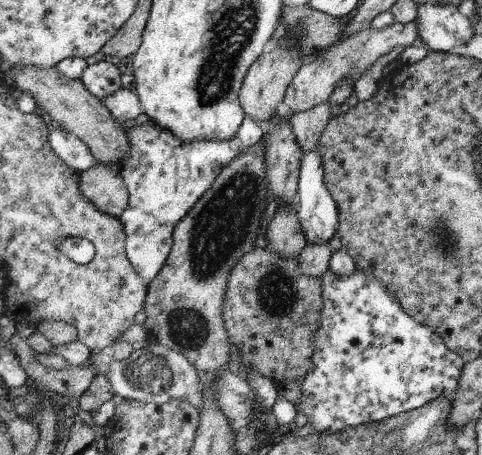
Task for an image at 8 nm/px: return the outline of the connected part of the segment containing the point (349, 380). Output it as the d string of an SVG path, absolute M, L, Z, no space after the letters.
M326 271L326 274L320 279L322 284L323 309L321 310L321 325L313 336L313 345L315 346L313 354L313 370L310 371L300 383L302 396L300 404L296 404L297 412L303 412L307 416L308 422L313 424L318 433L333 433L341 431L346 427L355 427L362 423L371 423L376 420L384 420L400 413L405 413L418 407L423 407L431 400L439 397L452 398L455 390L459 387L459 378L466 370L466 362L459 353L452 351L447 347L443 337L429 326L421 325L415 321L407 312L402 310L401 304L395 297L387 291L387 288L369 273L358 271L345 279L339 279L332 271Z

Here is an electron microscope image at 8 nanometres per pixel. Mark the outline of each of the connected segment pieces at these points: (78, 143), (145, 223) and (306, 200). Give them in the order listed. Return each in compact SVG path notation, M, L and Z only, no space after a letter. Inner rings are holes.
M53 126L49 143L52 150L64 161L64 164L76 170L78 174L82 174L96 164L89 146L67 130Z
M147 121L127 132L129 152L120 174L128 190L127 207L120 215L126 229L128 260L144 280L152 282L166 266L176 226L215 182L219 172L235 159L241 141L195 141L181 143L176 135Z
M317 150L304 153L302 157L295 205L307 245L329 244L339 229L339 212L336 201L324 184L322 159Z

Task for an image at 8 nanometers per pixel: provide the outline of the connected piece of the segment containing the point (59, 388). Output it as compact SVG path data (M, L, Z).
M17 332L10 338L10 345L19 357L20 367L26 372L28 378L41 388L56 392L62 398L78 400L96 376L96 367L75 367L56 370L45 367L36 358L36 351L29 345L28 337L19 335Z

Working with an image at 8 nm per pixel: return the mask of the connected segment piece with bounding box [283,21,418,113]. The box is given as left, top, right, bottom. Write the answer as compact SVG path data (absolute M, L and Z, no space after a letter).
M394 21L389 27L381 29L370 25L344 40L340 40L340 42L328 48L325 53L306 60L289 82L283 100L284 104L292 112L297 113L326 103L339 83L342 81L353 81L355 83L380 56L392 52L394 48L408 48L417 40L417 26L414 21L406 24Z

